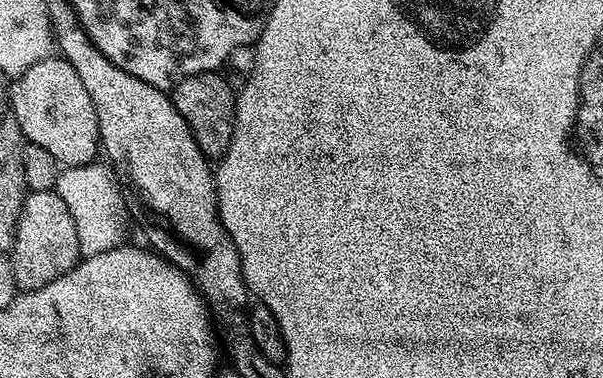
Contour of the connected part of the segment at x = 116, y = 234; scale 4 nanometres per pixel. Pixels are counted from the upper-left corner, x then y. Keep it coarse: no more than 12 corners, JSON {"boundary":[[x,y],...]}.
{"boundary":[[104,162],[64,168],[82,256],[122,246],[123,187]]}

